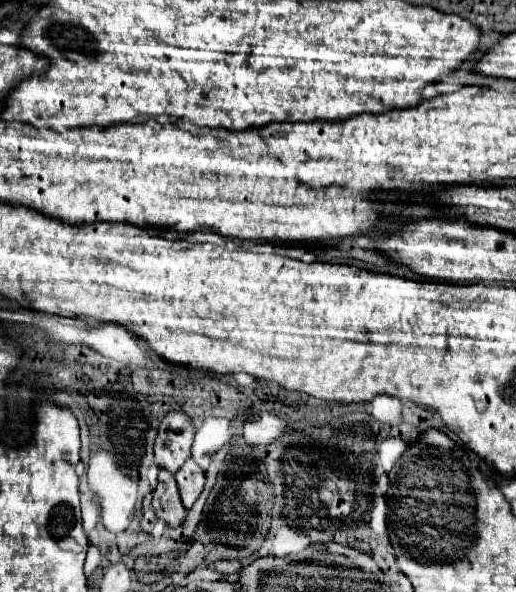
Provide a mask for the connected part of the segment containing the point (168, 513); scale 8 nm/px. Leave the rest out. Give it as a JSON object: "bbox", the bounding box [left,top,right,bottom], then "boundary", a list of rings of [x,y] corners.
{"bbox":[153,470,187,526],"boundary":[[[159,470],[159,484],[153,490],[153,510],[169,526],[179,526],[183,522],[183,518],[187,516],[187,510],[183,508],[183,504],[179,500],[177,482],[171,476],[171,472]]]}

